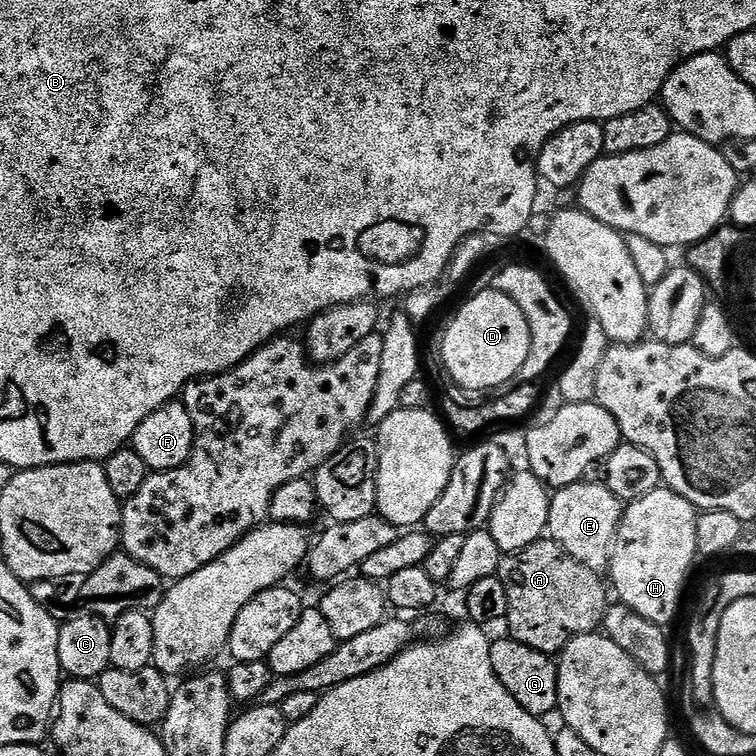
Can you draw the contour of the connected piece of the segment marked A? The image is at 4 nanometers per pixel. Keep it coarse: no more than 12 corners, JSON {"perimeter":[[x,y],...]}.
{"perimeter":[[550,538],[505,555],[507,635],[559,654],[604,623],[601,573]]}

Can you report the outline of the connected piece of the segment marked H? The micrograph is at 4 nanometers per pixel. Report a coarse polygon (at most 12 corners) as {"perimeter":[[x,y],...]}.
{"perimeter":[[666,486],[623,509],[619,603],[671,625],[698,560],[693,504]]}

